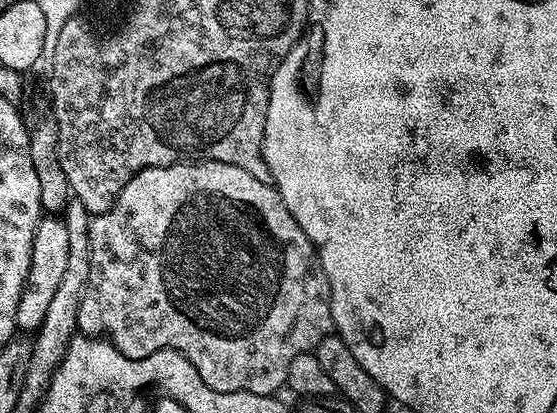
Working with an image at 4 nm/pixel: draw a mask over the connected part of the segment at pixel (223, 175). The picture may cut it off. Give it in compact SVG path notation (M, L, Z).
M188 161L168 167L150 167L133 176L113 206L103 215L94 216L91 222L89 281L81 301L78 330L95 340L106 340L126 359L149 357L158 351L176 351L190 361L193 369L197 369L199 381L209 385L209 389L221 393L244 391L274 396L279 393L277 391L284 390L289 361L298 355L314 352L316 345L326 335L332 334L331 290L319 260L319 252L297 225L297 221L293 221L293 213L289 213L285 201L274 186L257 181L253 173L245 173L245 169L237 169L237 165L225 165L217 161Z

